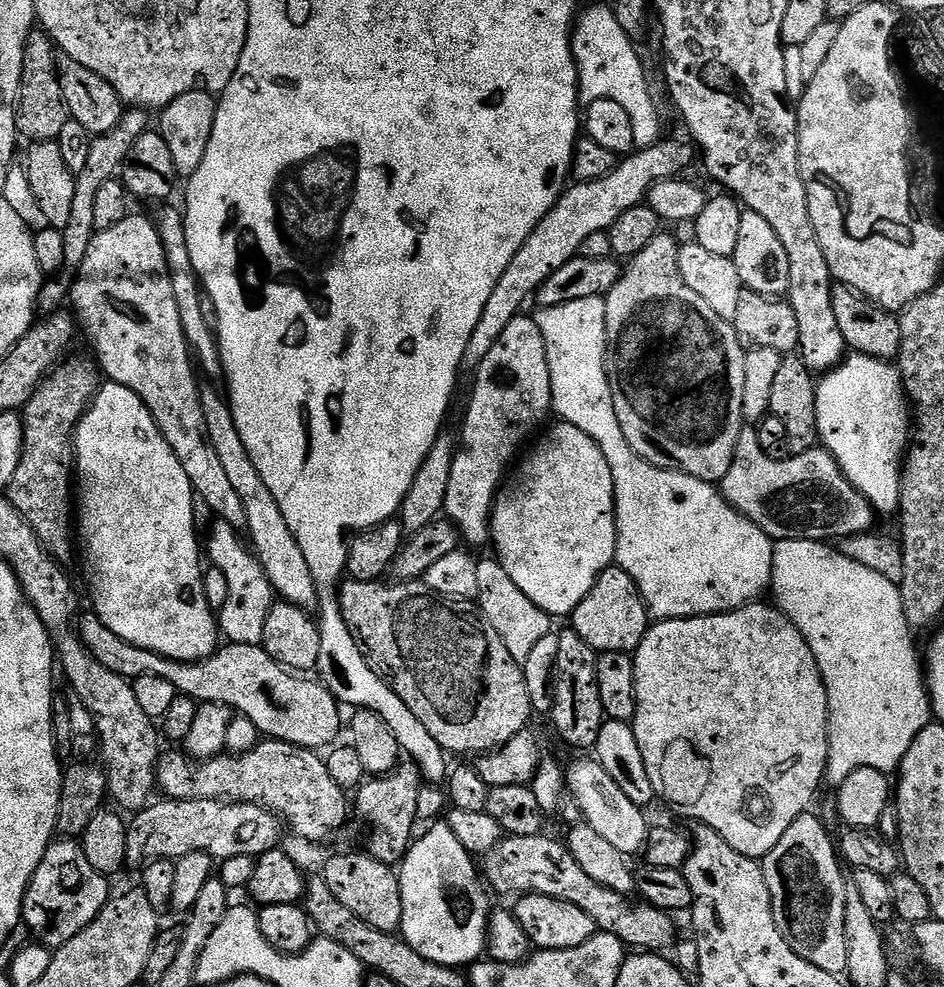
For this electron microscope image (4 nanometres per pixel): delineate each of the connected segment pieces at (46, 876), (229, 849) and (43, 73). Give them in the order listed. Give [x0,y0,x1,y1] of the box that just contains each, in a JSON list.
[[23,839,110,950],[126,798,282,869],[16,30,69,141]]

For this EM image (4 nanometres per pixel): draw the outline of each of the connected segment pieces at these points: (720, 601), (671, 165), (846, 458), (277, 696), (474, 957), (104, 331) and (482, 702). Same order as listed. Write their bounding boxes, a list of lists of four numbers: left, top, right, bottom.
[[534,296,774,621],[461,138,692,373],[816,354,910,513],[78,610,342,750],[398,822,492,968],[70,214,246,529],[338,578,534,757]]

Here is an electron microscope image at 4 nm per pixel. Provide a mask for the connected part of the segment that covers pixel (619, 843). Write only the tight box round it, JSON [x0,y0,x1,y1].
[566,758,650,858]

